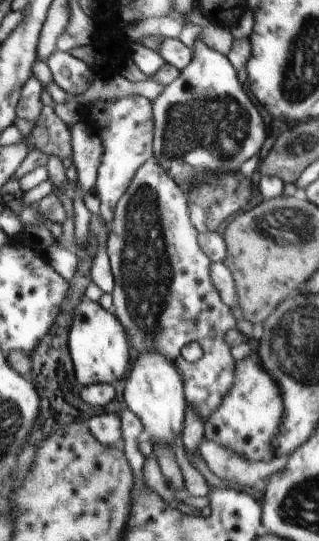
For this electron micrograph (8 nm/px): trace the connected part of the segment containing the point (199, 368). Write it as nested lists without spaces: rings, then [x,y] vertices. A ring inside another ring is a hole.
[[[155,160],[146,161],[137,170],[127,191],[117,202],[107,234],[106,250],[114,275],[111,297],[115,315],[129,333],[133,349],[158,351],[176,365],[184,383],[187,404],[206,422],[234,380],[236,361],[231,356],[231,347],[225,343],[223,336],[229,329],[236,327],[236,320],[230,307],[220,298],[211,283],[209,268],[212,261],[199,245],[199,233],[190,220],[186,193]],[[191,341],[199,343],[203,356],[197,361],[187,362],[181,356],[181,347]]]

